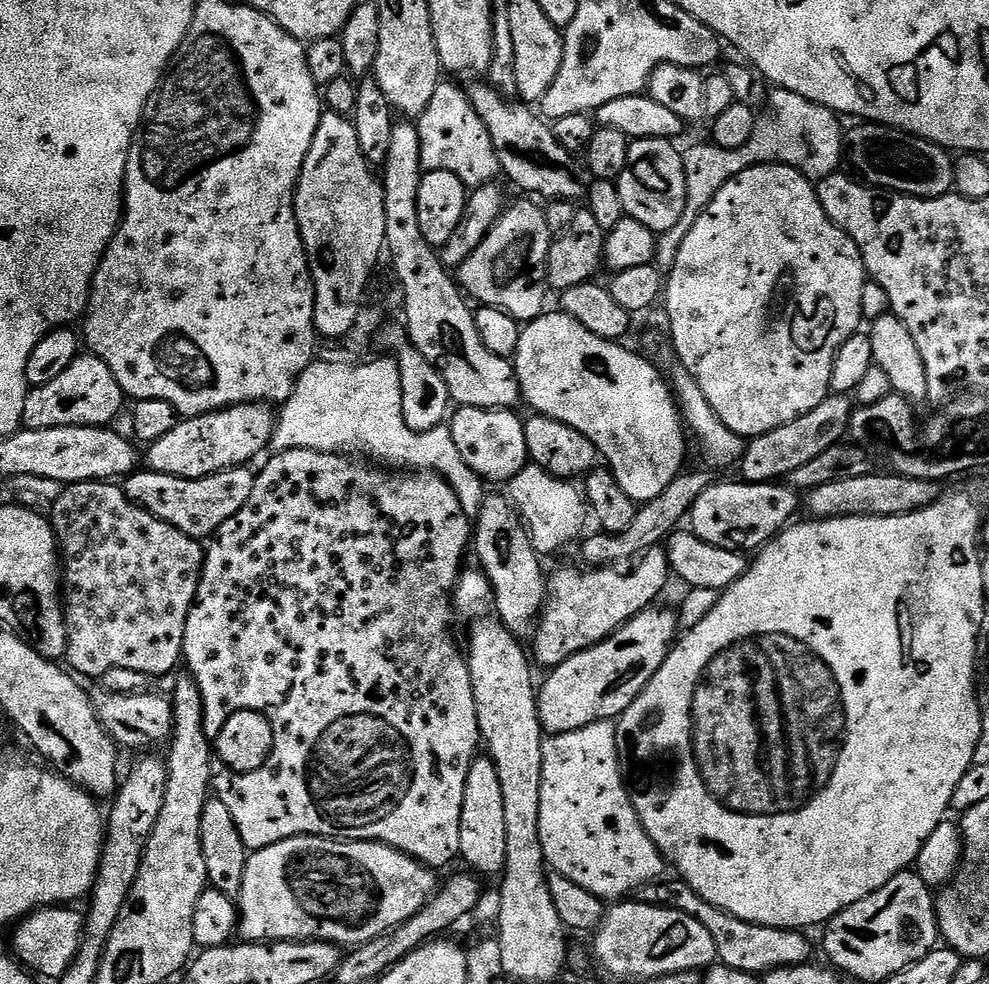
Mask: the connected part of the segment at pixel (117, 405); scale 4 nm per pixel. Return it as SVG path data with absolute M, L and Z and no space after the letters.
M81 354L76 361L54 382L46 382L33 387L26 398L24 407L24 428L102 428L111 425L112 419L124 408L126 397L122 386L110 374L110 366L102 358L91 354Z

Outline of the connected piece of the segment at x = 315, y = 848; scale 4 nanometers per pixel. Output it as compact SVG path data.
M295 836L274 846L255 849L246 862L246 874L242 878L242 890L238 897L238 932L248 942L275 942L278 940L328 940L341 946L359 946L369 944L383 932L390 932L399 924L406 923L418 912L425 902L437 891L437 873L426 864L421 864L405 852L392 848L389 844L379 844L377 840L338 840L331 836Z

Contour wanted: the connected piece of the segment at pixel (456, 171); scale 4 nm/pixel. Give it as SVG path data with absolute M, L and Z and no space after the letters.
M442 82L430 98L430 106L418 117L420 166L424 172L449 172L469 189L491 184L501 175L498 154L486 126L468 101L467 93L456 82Z

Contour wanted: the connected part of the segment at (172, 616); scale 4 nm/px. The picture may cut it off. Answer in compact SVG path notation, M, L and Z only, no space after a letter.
M119 483L69 484L61 492L64 493L52 504L50 523L52 531L56 533L58 555L62 561L62 603L66 622L66 638L68 639L67 667L81 677L104 676L107 672L114 671L115 668L120 672L141 672L144 676L164 676L167 672L172 671L175 673L177 671L177 669L175 670L176 663L179 665L184 655L186 618L190 614L192 603L196 600L200 571L204 569L205 545L192 536L182 534L174 526L162 522L157 516L147 512L145 508L137 506L124 493L124 489Z

